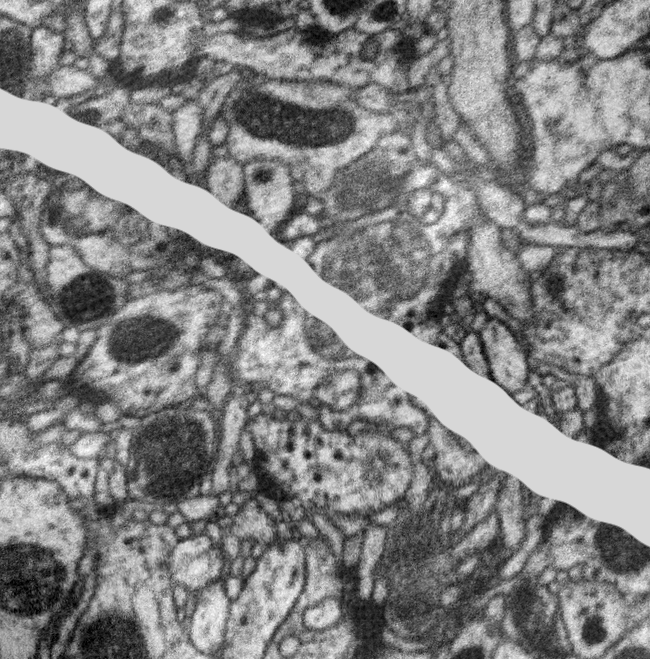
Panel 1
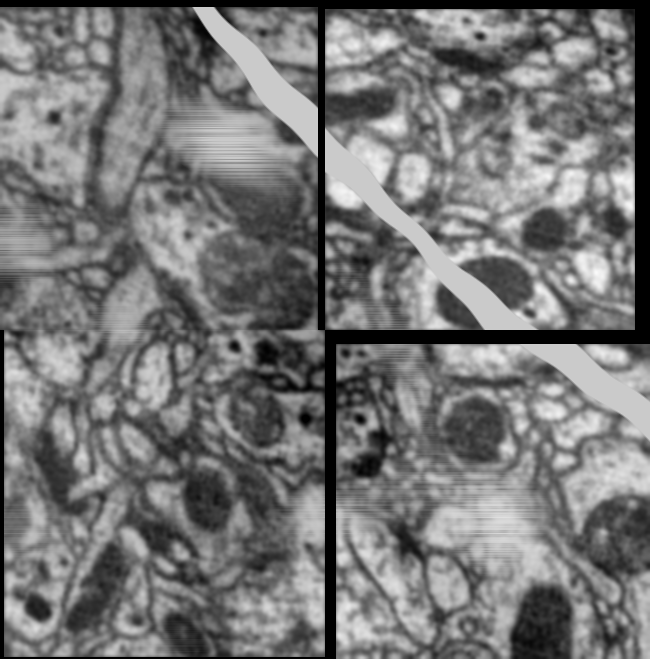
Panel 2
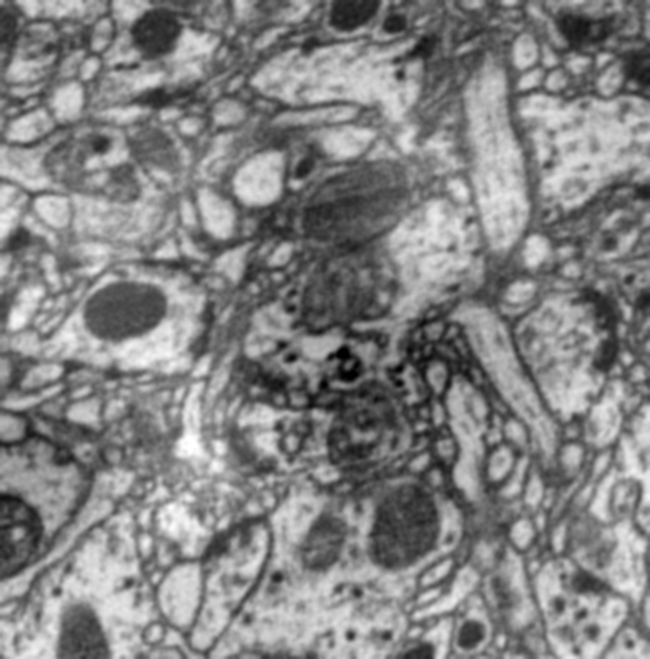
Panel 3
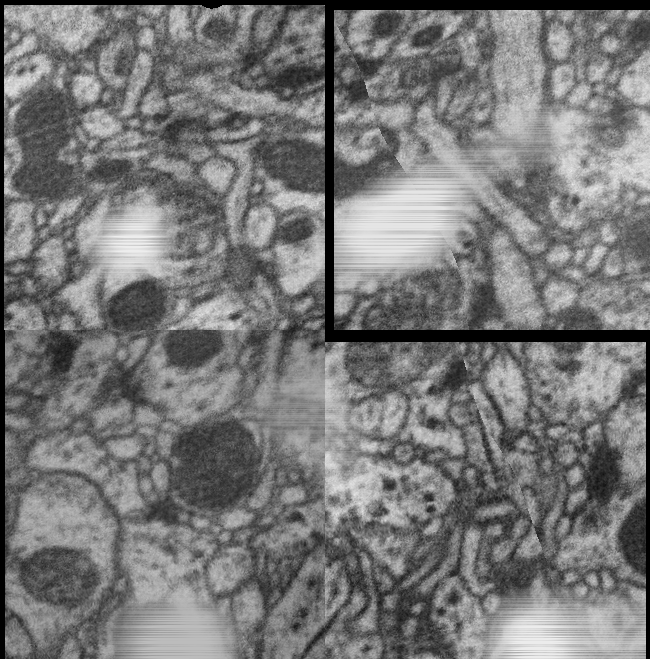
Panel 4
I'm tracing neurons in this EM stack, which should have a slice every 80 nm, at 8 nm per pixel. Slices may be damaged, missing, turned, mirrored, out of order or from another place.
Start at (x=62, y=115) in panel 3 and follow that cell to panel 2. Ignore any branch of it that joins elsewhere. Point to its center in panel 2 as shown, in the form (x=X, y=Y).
(x=574, y=51)

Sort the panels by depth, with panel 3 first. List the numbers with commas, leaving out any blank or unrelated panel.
3, 2, 1, 4

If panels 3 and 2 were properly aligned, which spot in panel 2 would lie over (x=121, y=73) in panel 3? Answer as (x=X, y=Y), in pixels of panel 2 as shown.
(x=516, y=38)

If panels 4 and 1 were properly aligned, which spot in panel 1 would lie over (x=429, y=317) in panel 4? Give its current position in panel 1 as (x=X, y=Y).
(x=389, y=260)

